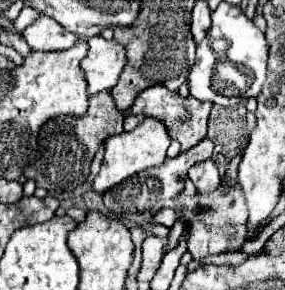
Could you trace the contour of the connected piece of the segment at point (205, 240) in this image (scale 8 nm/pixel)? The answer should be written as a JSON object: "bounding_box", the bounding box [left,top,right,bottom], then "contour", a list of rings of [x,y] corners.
{"bounding_box":[172,183,246,261],"contour":[[[234,183],[226,193],[222,193],[222,185],[208,195],[192,195],[192,197],[176,197],[172,201],[172,209],[182,219],[188,231],[188,251],[192,253],[194,261],[208,255],[236,251],[244,245],[246,237],[246,203],[242,197],[242,189]]]}

